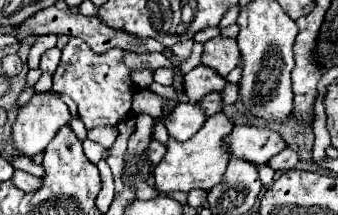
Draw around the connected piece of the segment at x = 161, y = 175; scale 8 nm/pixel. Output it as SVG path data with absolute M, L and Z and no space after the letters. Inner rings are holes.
M218 112L202 124L202 128L186 140L186 144L178 144L176 140L168 140L166 144L166 154L162 162L154 168L154 178L156 178L156 188L158 192L172 194L172 192L190 192L194 188L210 190L222 180L222 172L228 166L230 152L224 148L224 138L232 132L234 122L224 114Z

